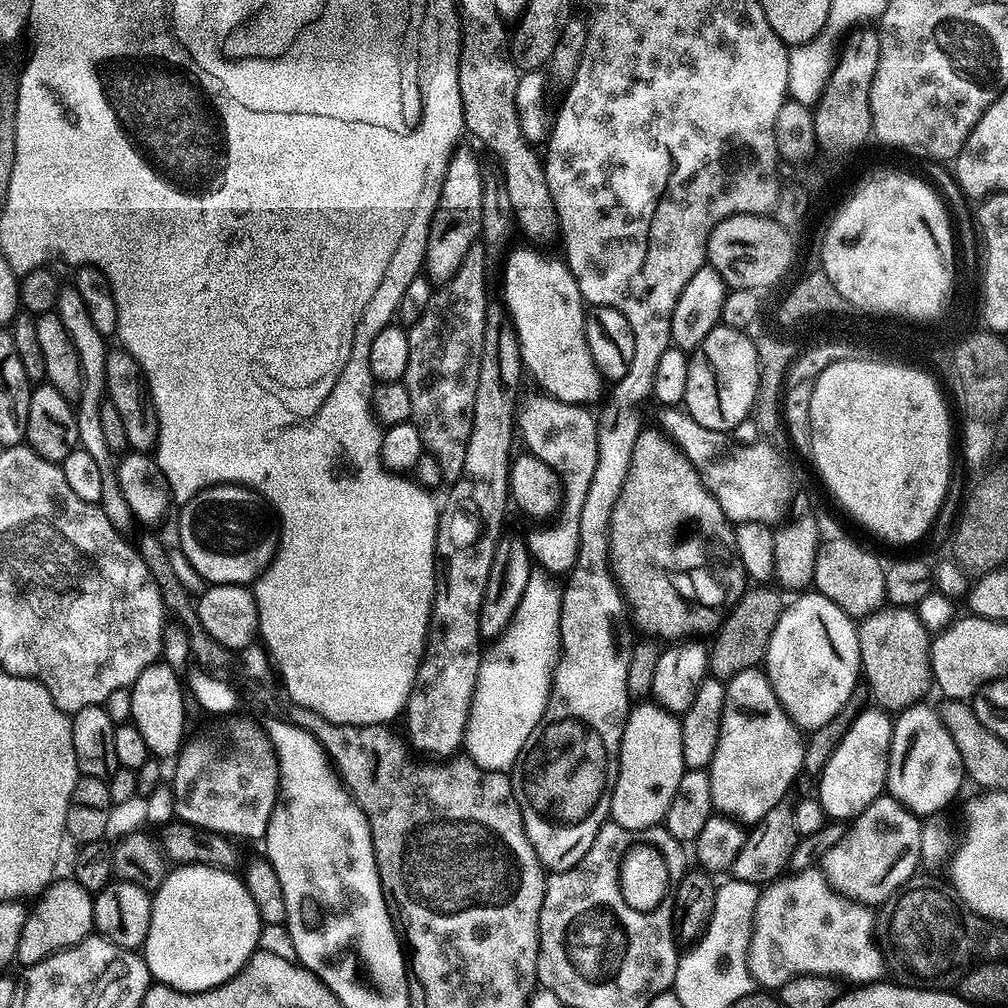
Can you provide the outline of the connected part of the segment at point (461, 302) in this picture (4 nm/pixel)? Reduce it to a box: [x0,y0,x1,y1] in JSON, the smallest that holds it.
[402,242,490,482]

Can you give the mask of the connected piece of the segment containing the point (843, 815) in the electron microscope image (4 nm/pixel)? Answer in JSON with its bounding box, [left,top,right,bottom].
[818,707,893,822]

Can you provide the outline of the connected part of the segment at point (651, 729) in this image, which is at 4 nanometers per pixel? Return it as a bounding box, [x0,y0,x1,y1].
[611,702,686,830]

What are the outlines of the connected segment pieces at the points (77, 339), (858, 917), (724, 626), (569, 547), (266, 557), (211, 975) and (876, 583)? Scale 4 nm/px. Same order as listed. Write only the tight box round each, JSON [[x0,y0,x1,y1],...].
[[54,287,134,533],[748,867,886,990],[708,586,786,682],[514,394,600,574],[178,484,278,585],[142,864,262,992],[812,536,885,618]]

